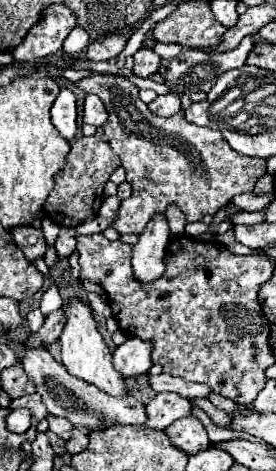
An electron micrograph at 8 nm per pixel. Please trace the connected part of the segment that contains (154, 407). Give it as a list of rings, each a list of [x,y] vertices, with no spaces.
[[[162,392],[162,394],[156,394],[154,400],[146,406],[146,426],[152,430],[166,430],[178,418],[184,418],[190,414],[192,414],[190,400],[178,394]]]

